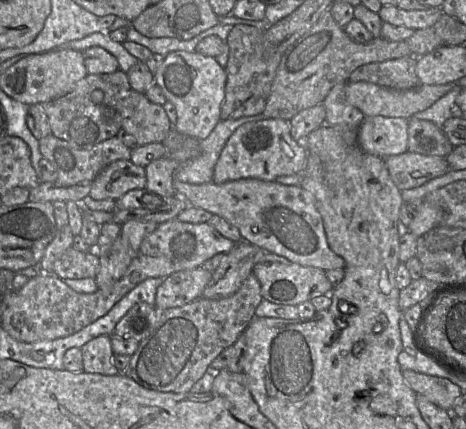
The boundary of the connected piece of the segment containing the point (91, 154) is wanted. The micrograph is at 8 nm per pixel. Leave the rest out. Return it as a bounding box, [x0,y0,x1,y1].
[39,134,132,185]

